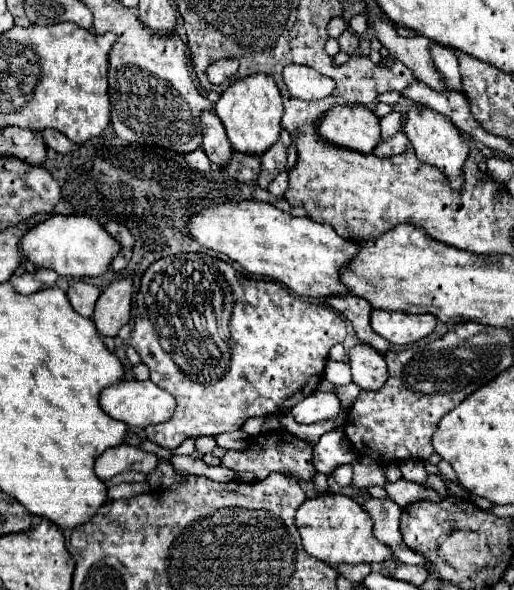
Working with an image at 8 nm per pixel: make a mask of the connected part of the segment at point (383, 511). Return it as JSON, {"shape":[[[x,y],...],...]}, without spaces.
{"shape":[[[369,496],[363,504],[361,504],[367,514],[371,516],[373,520],[373,534],[383,542],[387,544],[393,554],[403,562],[403,564],[423,564],[427,570],[427,562],[423,556],[417,556],[415,552],[411,552],[403,538],[401,538],[401,532],[399,532],[399,516],[401,516],[401,508],[391,502],[391,500],[379,500],[379,498],[373,498]]]}

